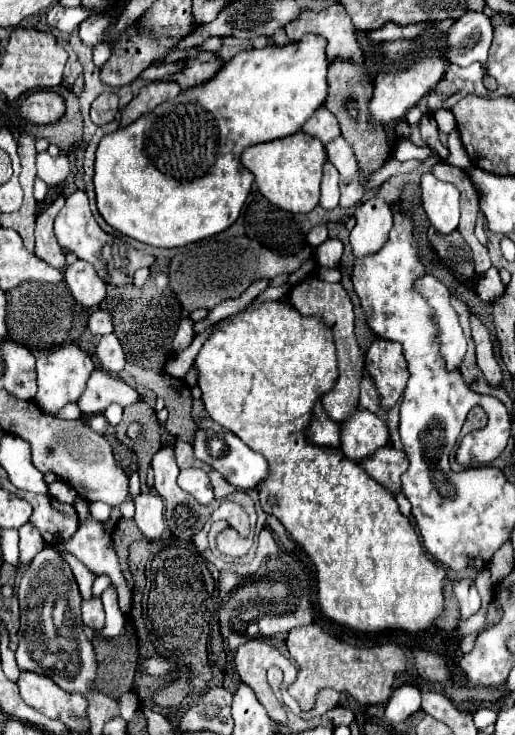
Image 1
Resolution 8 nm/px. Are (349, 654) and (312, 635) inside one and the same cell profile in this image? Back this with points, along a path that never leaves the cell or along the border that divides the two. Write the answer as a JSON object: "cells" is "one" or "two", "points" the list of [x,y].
{"cells":"one","points":[[325,652]]}

